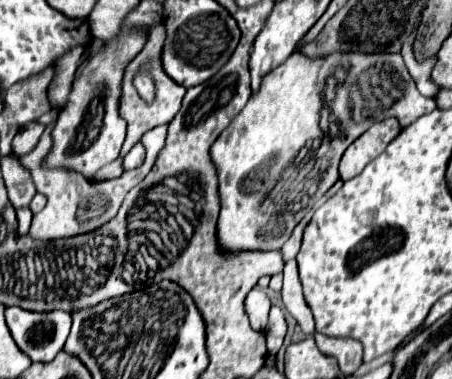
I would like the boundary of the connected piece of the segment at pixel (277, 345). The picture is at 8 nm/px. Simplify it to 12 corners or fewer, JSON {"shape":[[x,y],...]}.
{"shape":[[271,306],[265,329],[269,355],[283,345],[287,322],[278,306]]}

